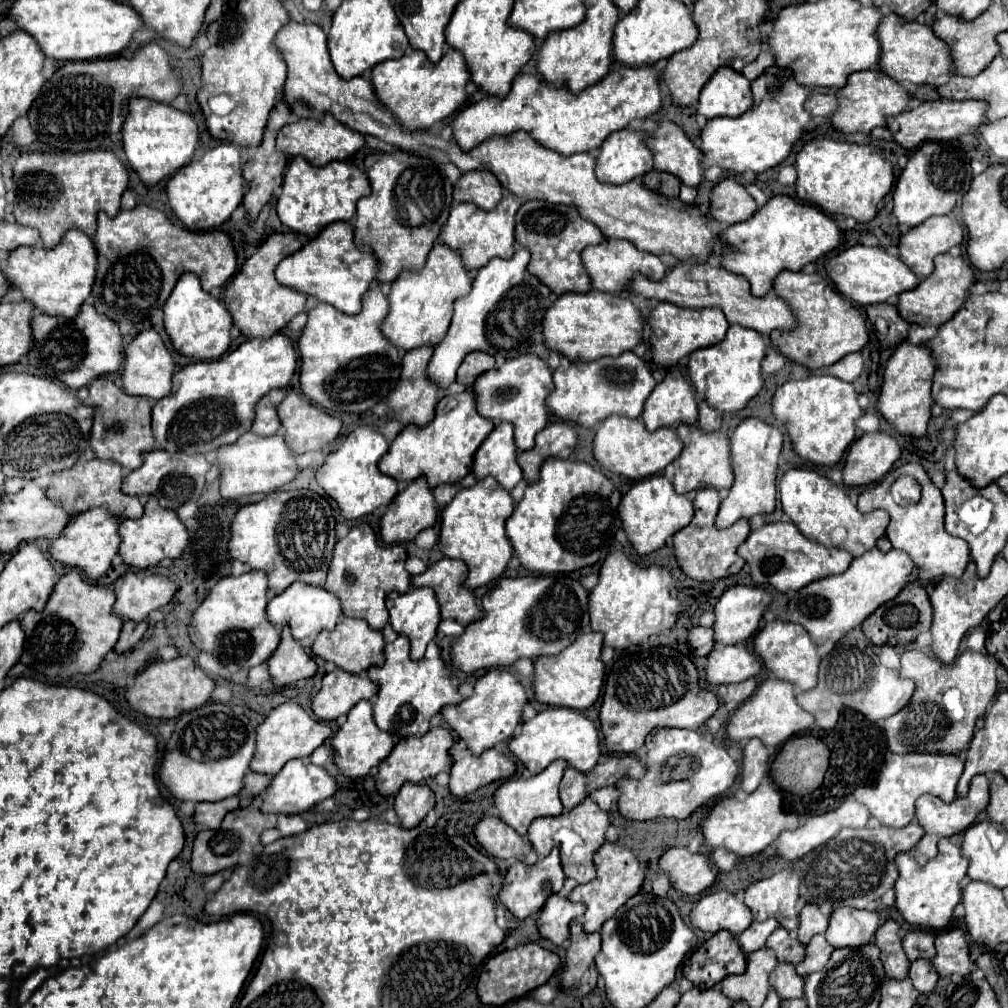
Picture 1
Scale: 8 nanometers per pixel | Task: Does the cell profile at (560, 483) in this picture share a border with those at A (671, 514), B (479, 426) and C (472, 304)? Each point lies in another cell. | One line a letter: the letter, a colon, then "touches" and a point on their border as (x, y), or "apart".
A: touches (618, 512)
B: apart
C: apart

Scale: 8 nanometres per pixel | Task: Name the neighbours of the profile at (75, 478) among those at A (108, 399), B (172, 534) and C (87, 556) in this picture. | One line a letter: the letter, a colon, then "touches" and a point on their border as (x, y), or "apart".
A: touches (110, 459)
B: touches (137, 517)
C: touches (97, 507)

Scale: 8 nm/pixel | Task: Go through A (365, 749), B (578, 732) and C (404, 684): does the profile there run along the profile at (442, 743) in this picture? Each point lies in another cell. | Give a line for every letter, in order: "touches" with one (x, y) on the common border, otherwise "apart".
A: touches (389, 753)
B: apart
C: touches (414, 735)

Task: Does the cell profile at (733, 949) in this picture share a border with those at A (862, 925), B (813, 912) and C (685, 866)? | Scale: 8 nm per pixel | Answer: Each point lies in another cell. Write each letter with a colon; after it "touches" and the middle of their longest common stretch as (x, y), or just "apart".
A: apart
B: apart
C: apart

